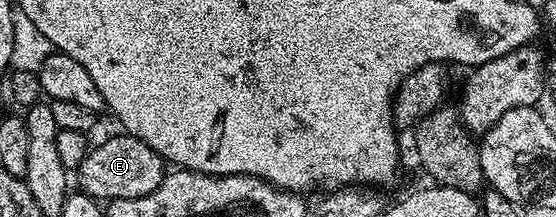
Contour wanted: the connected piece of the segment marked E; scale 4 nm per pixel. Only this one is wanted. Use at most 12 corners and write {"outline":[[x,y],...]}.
{"outline":[[128,132],[90,149],[80,189],[98,200],[143,198],[167,163]]}

